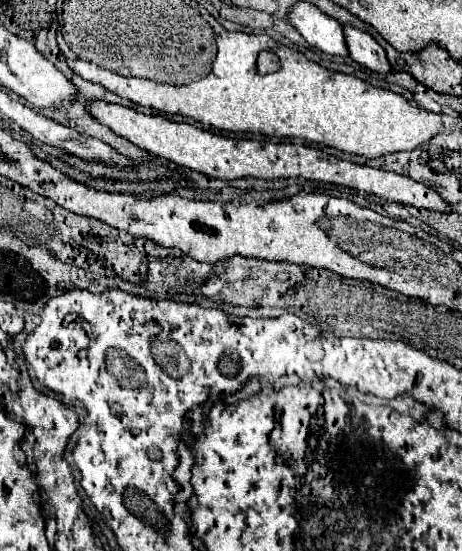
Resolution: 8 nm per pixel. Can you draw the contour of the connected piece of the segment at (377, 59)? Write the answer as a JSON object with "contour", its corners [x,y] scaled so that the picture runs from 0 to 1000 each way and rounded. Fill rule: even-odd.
{"contour":[[[745,47],[745,65],[749,65],[749,80],[758,91],[758,105],[766,113],[775,113],[779,120],[818,131],[818,134],[844,134],[848,120],[835,105],[831,87],[792,58],[771,54],[762,47]]]}

